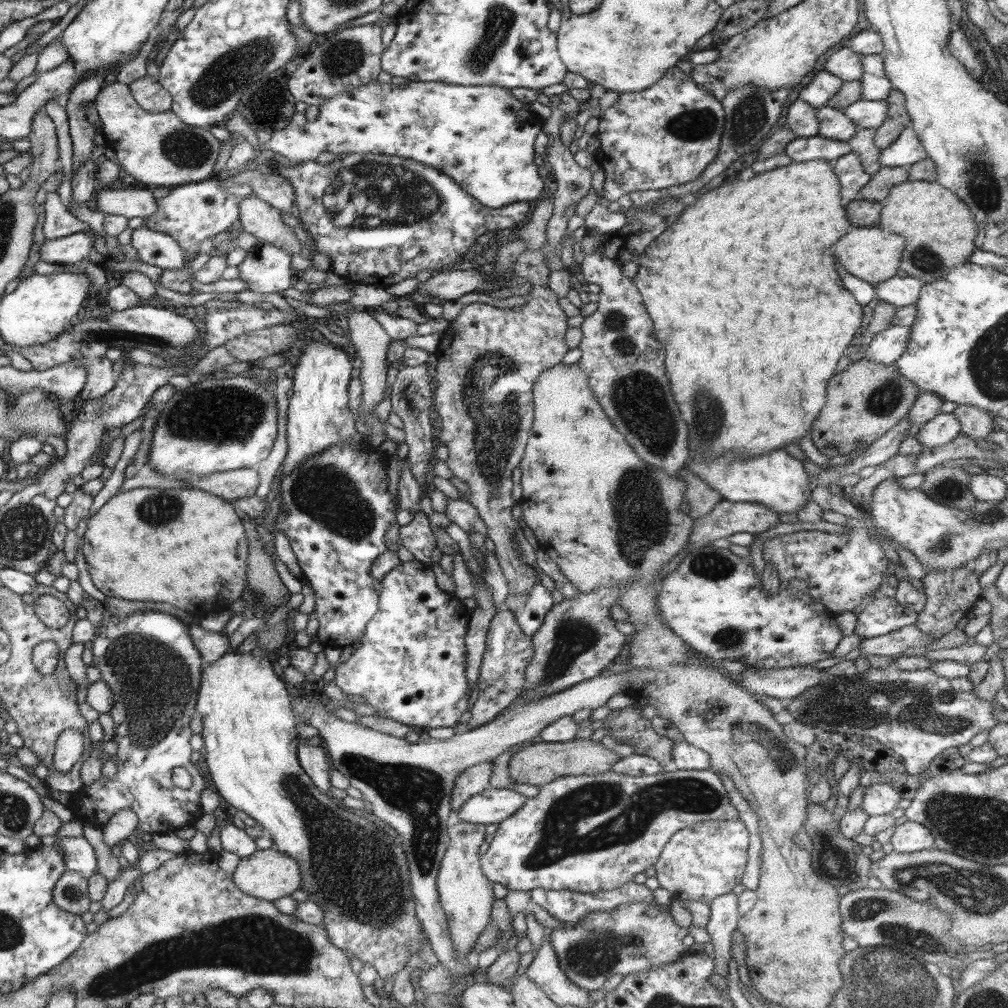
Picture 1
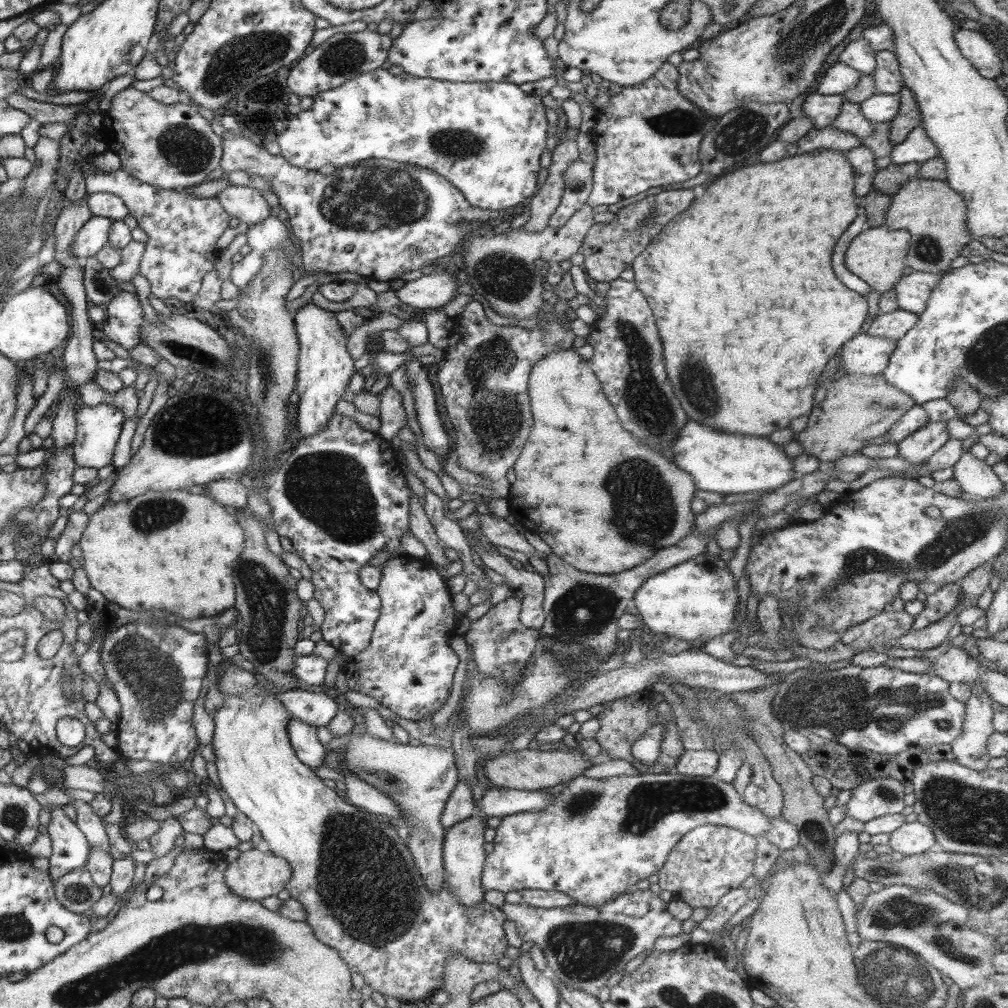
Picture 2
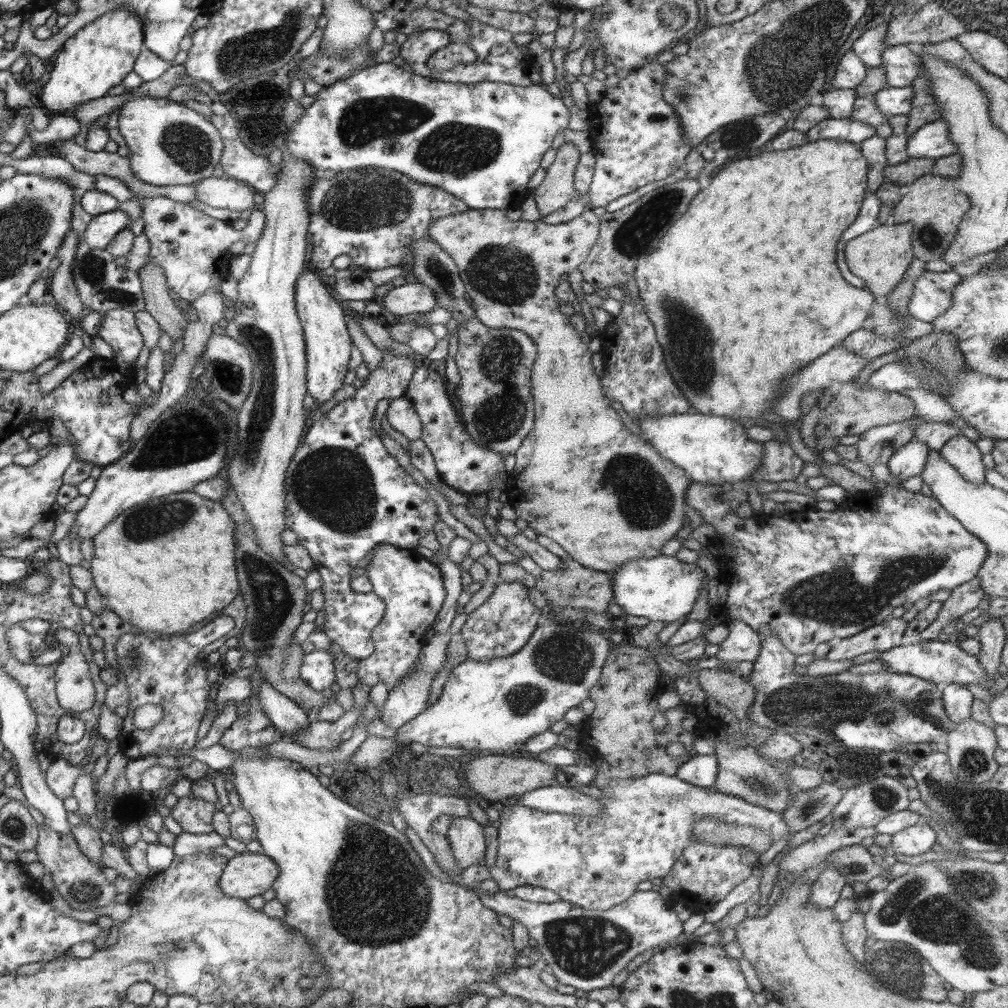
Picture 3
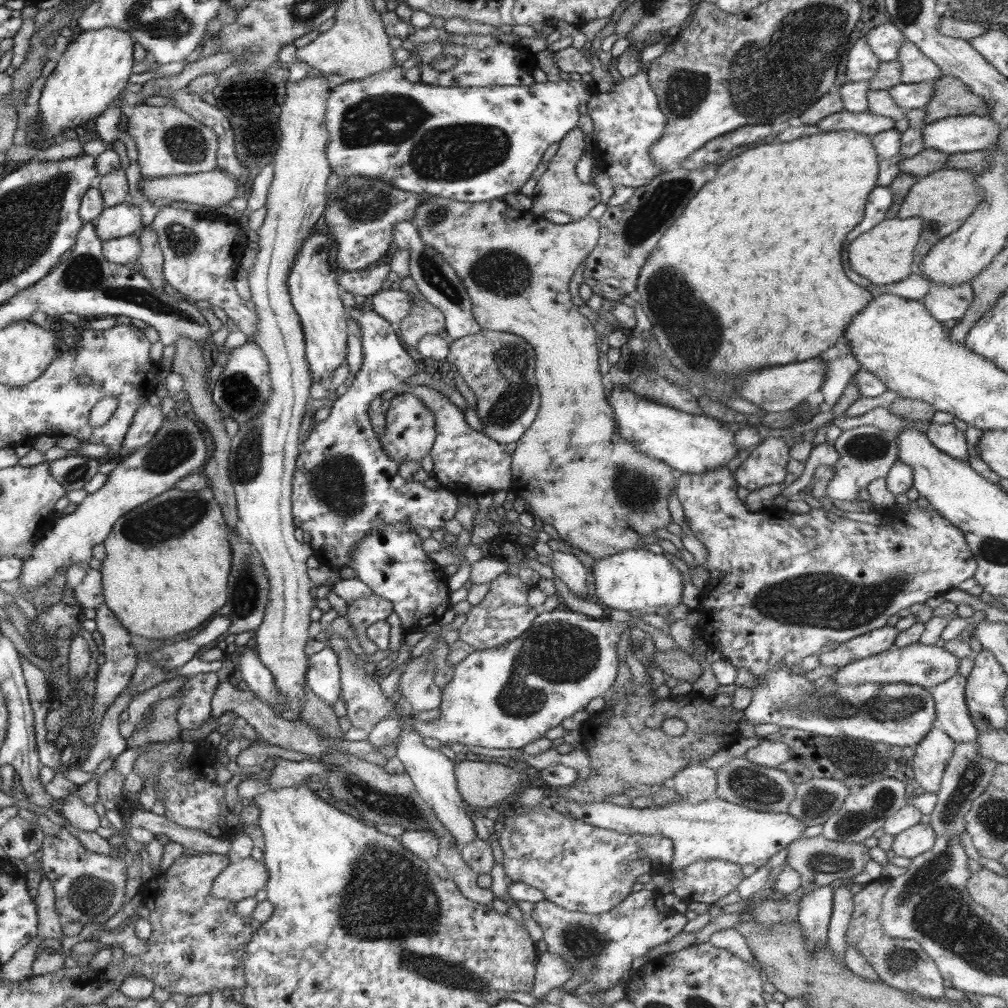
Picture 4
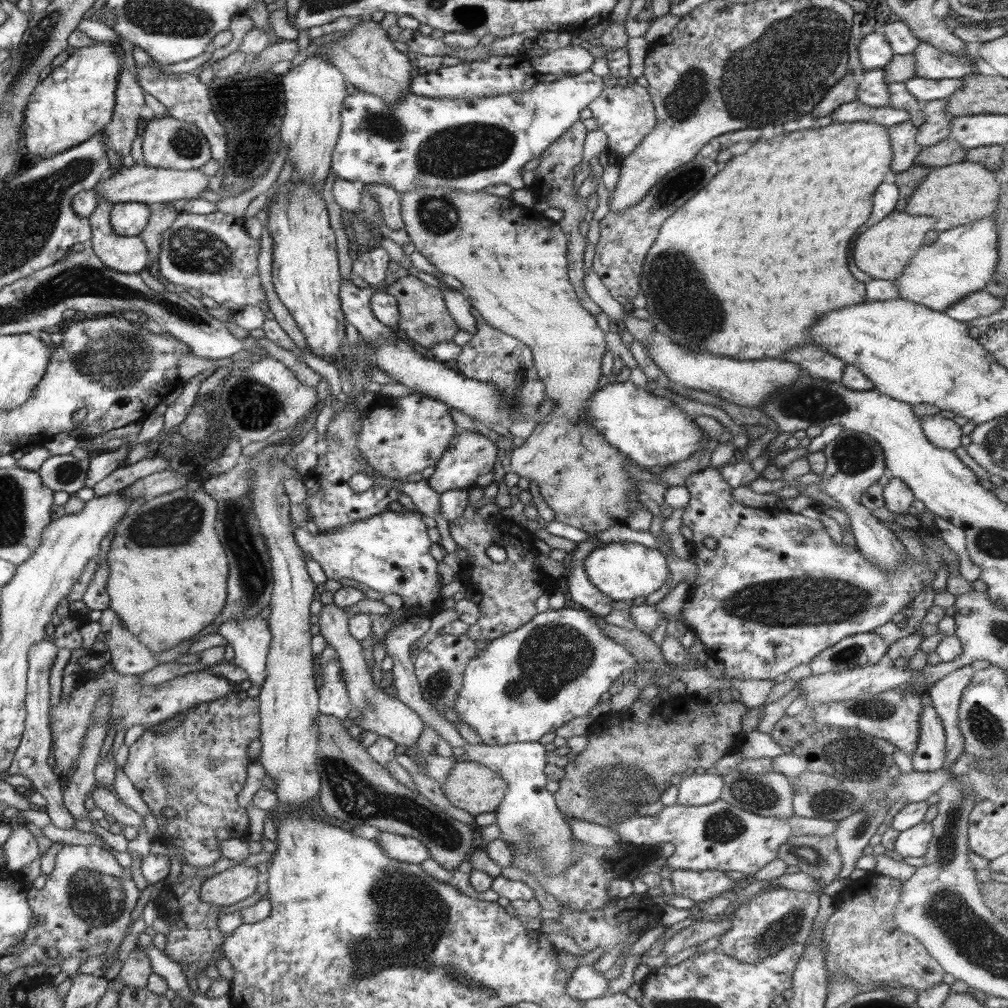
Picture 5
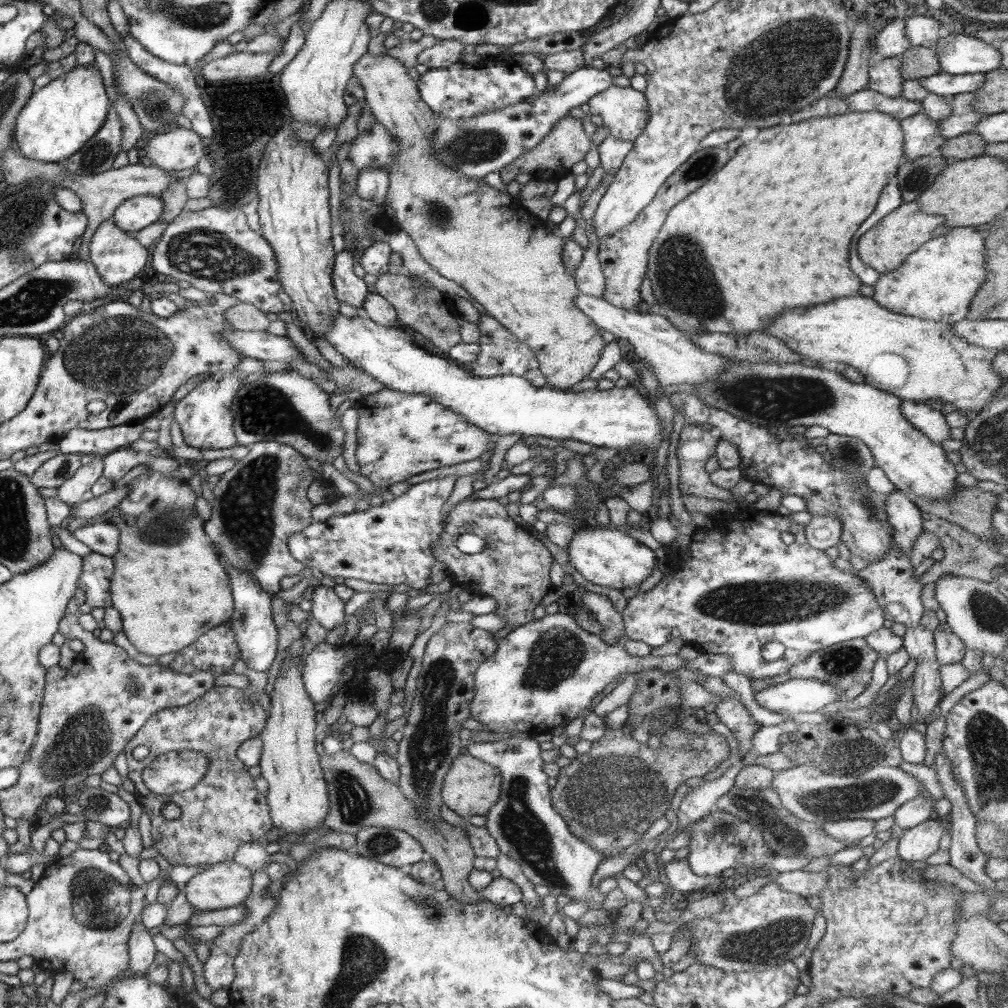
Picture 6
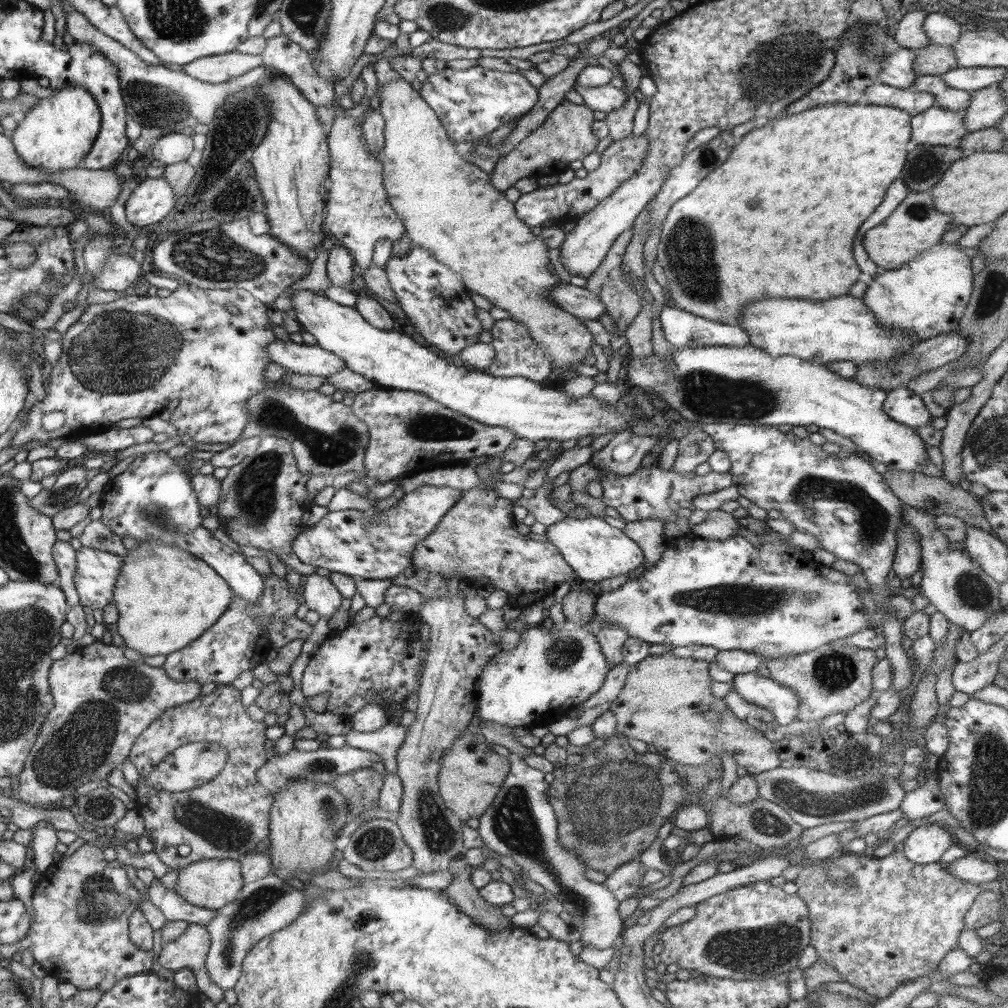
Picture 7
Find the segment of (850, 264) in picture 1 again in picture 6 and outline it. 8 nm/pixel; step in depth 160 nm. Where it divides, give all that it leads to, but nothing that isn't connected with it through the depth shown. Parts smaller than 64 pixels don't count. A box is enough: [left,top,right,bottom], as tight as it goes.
[858,200,945,274]

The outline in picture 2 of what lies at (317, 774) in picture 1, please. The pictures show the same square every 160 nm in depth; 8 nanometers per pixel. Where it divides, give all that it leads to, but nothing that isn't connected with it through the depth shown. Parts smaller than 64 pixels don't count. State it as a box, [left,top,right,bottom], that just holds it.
[287,718,328,768]

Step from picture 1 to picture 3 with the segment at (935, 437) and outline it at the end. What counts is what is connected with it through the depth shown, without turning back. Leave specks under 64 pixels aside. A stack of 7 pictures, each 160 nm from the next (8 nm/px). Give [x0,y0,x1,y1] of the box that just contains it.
[887,438,929,481]

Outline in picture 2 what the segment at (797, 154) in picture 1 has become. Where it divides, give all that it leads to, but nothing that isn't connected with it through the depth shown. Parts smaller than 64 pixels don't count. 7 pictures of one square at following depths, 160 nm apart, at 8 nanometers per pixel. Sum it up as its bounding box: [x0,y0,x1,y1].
[796,126,862,153]

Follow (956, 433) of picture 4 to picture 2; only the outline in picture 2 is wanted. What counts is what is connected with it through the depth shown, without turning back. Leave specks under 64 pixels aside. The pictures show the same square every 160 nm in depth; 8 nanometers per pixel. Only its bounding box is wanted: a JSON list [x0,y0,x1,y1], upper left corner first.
[953,450,1005,499]

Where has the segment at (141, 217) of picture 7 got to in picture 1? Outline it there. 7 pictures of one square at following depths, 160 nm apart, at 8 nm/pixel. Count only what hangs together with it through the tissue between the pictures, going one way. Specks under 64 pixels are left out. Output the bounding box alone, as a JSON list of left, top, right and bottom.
[40,231,96,264]

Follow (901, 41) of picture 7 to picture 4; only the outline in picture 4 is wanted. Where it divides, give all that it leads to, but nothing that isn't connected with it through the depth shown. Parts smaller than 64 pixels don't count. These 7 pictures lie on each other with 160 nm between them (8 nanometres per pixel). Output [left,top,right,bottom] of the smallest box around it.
[846,38,880,82]

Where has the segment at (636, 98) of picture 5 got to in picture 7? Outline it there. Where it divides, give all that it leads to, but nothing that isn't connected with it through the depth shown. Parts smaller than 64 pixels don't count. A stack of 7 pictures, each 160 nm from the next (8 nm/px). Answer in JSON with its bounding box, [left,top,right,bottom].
[575,83,626,114]

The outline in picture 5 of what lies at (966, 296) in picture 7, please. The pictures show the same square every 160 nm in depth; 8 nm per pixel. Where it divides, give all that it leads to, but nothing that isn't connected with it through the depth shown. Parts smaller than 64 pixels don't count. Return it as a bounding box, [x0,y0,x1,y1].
[895,214,998,313]

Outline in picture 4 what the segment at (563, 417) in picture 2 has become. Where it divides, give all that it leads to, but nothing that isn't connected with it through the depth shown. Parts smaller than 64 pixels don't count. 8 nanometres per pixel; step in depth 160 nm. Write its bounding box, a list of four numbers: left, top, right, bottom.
[413,195,679,561]

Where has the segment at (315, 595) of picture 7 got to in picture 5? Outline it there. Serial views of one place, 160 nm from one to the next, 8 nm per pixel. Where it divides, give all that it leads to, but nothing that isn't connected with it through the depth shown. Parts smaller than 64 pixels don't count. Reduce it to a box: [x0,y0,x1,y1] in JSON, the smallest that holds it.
[320,603,425,749]

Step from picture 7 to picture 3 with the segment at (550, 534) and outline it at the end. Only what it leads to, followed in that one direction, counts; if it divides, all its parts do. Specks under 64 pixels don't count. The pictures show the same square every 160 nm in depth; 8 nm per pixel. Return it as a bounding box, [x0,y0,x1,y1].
[611,556,709,624]

